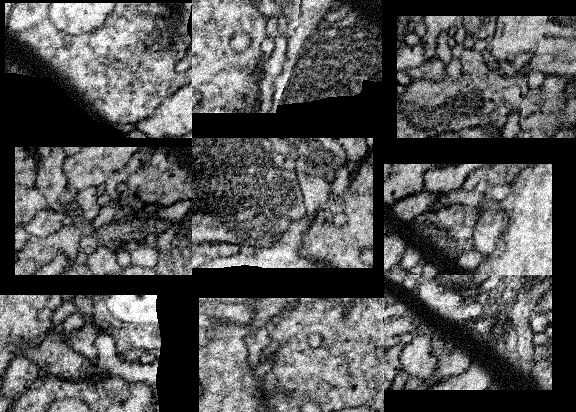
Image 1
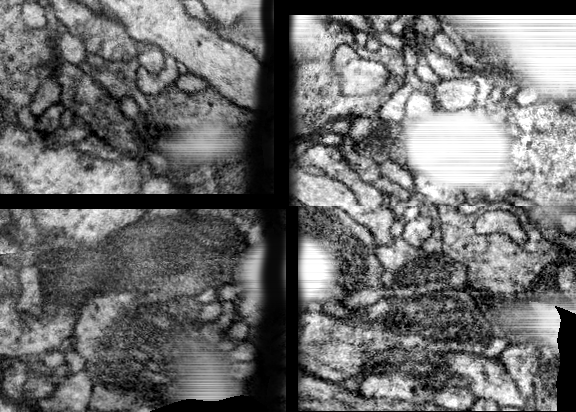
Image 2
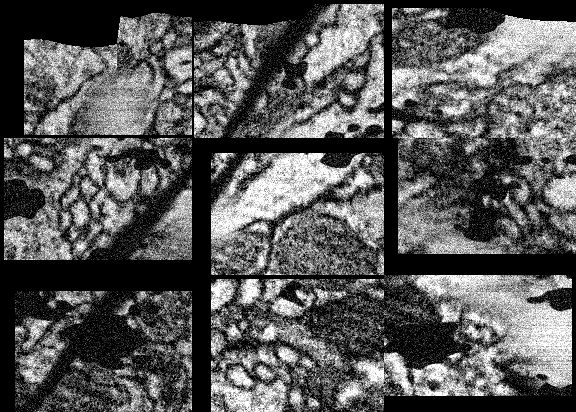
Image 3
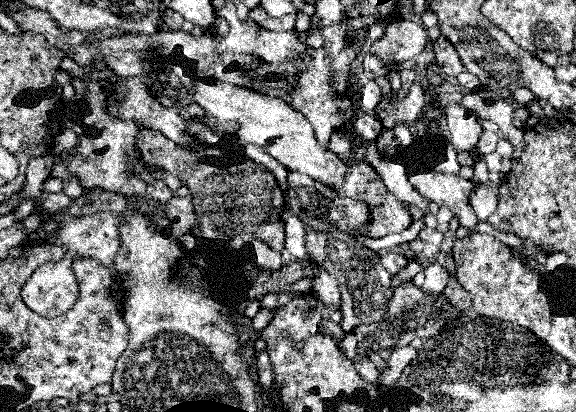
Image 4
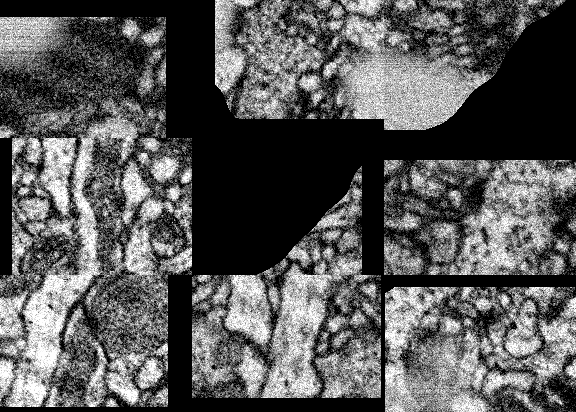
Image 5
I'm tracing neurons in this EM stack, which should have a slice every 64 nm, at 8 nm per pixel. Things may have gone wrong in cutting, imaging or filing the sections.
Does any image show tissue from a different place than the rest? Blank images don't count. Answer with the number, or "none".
none

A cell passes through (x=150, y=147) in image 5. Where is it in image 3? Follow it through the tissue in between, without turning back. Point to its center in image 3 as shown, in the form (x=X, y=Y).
(x=251, y=287)

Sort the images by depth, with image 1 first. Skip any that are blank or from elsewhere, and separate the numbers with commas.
1, 4, 3, 2, 5

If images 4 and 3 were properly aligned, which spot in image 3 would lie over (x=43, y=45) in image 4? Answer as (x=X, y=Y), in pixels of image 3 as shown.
(x=506, y=100)

